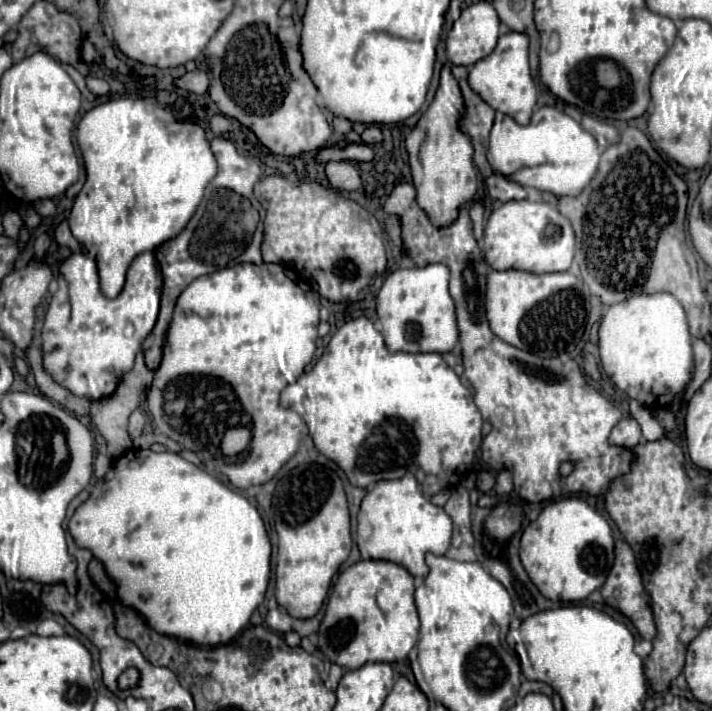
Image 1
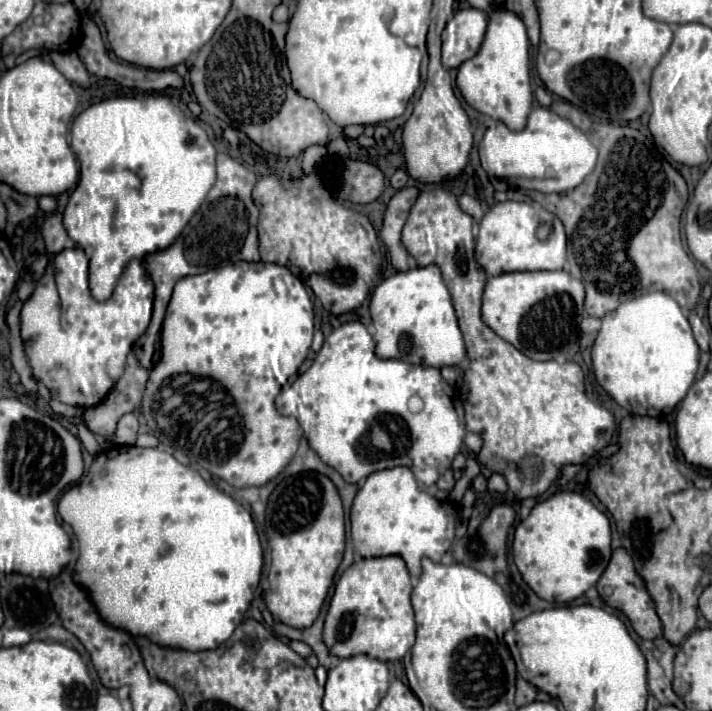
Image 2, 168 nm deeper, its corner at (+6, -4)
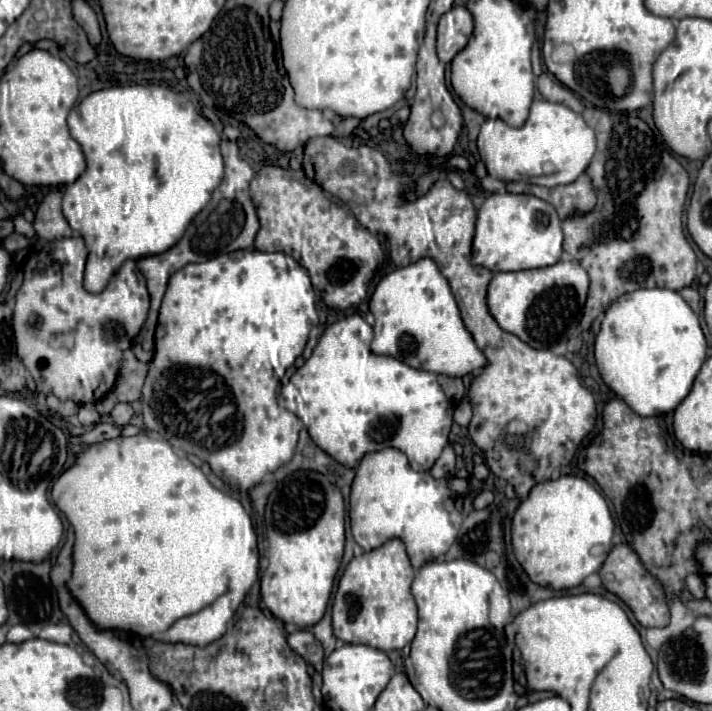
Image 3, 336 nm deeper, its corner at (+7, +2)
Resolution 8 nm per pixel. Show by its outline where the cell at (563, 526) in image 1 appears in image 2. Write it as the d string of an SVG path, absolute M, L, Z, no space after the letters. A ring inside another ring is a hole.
M556 491L538 503L514 531L512 555L530 589L554 603L568 603L596 585L610 561L610 521L592 501L574 491Z

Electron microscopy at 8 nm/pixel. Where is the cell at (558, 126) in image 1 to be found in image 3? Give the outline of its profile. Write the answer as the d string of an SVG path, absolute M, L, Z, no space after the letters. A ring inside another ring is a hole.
M533 101L529 119L523 127L509 127L501 119L487 119L479 131L479 153L487 173L501 181L527 181L555 187L575 181L595 153L595 133L583 117L561 103Z

